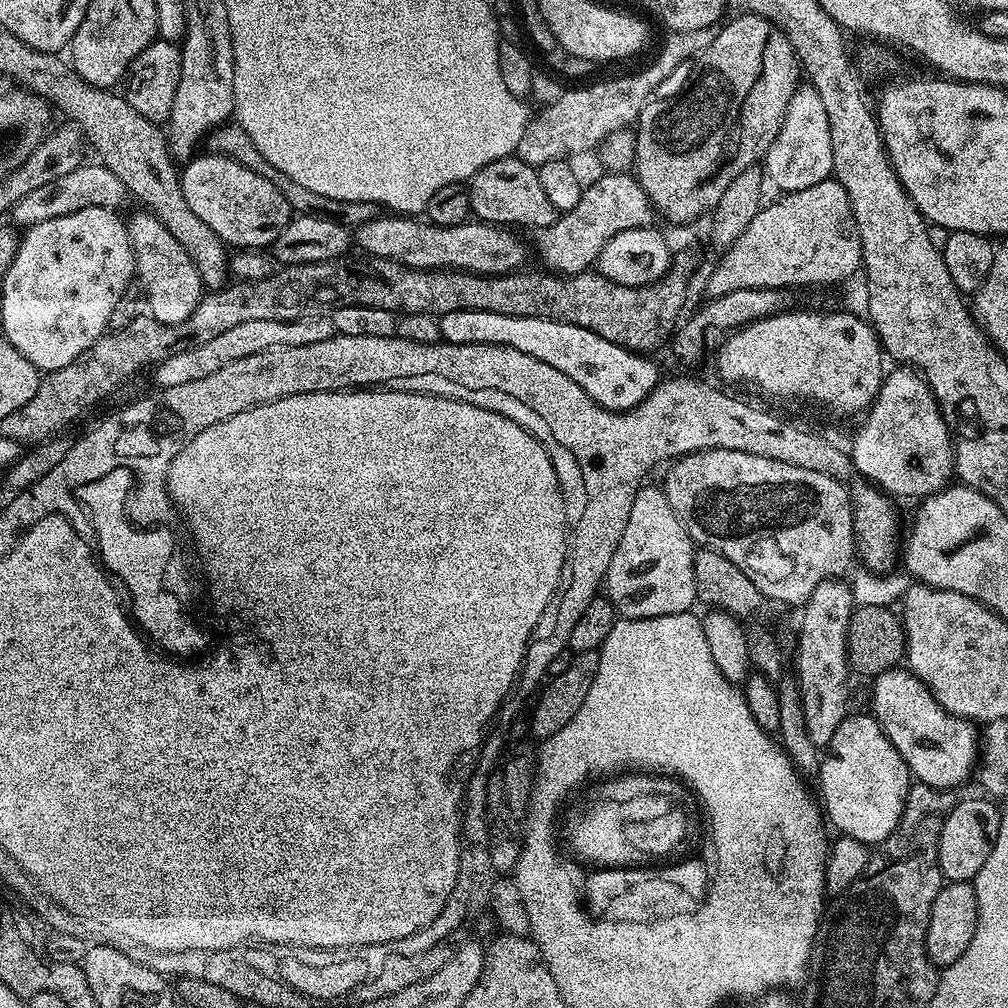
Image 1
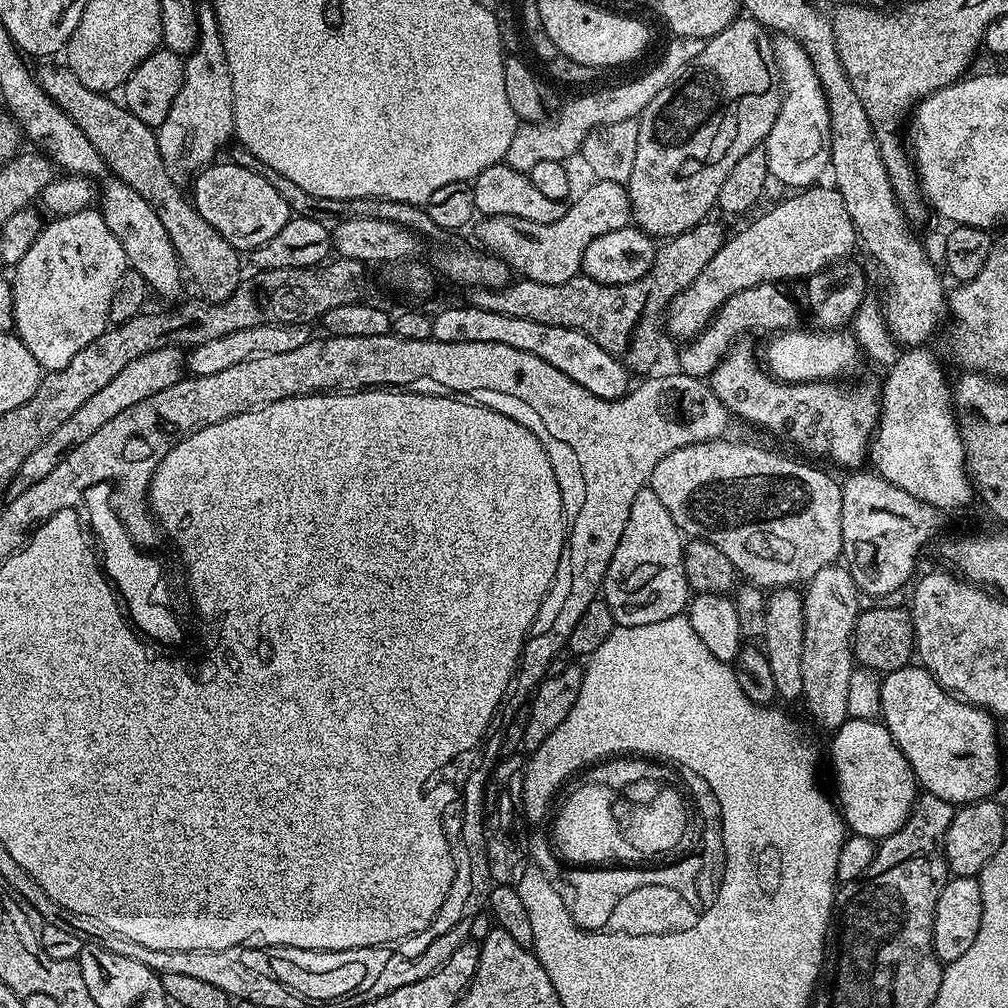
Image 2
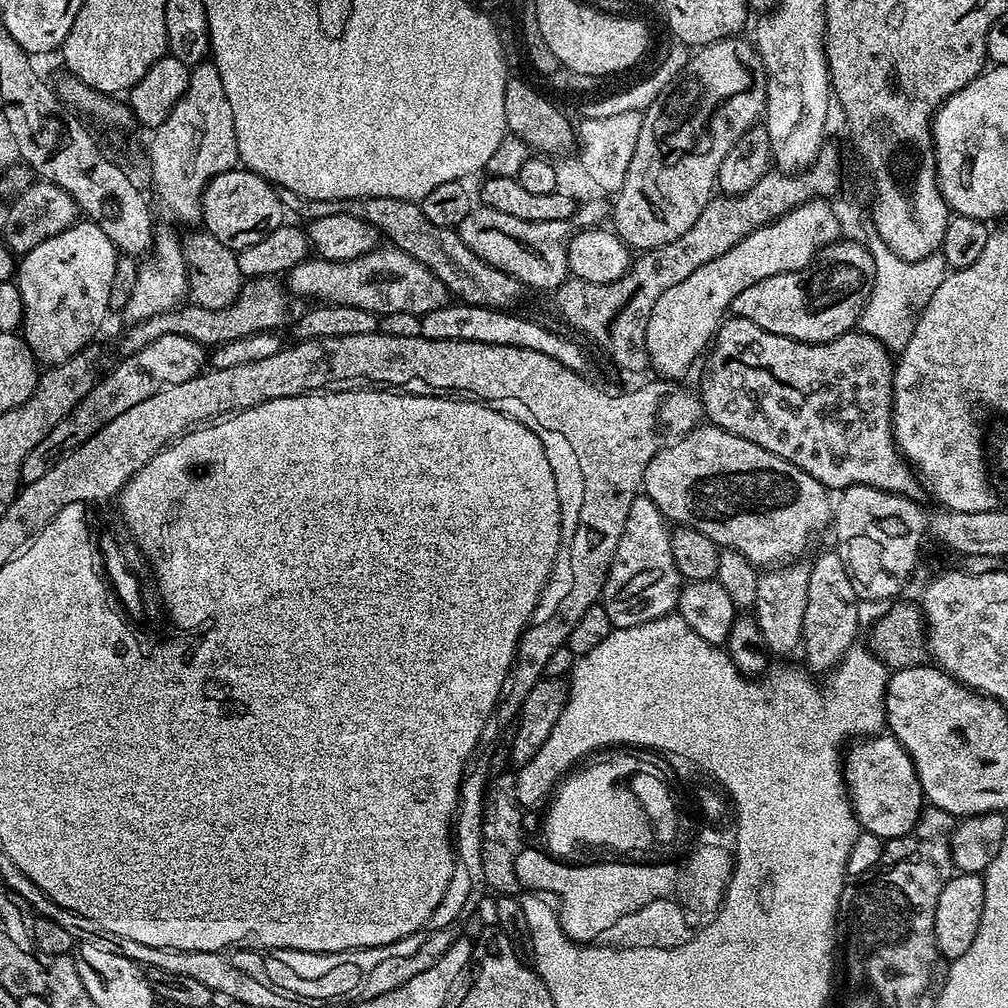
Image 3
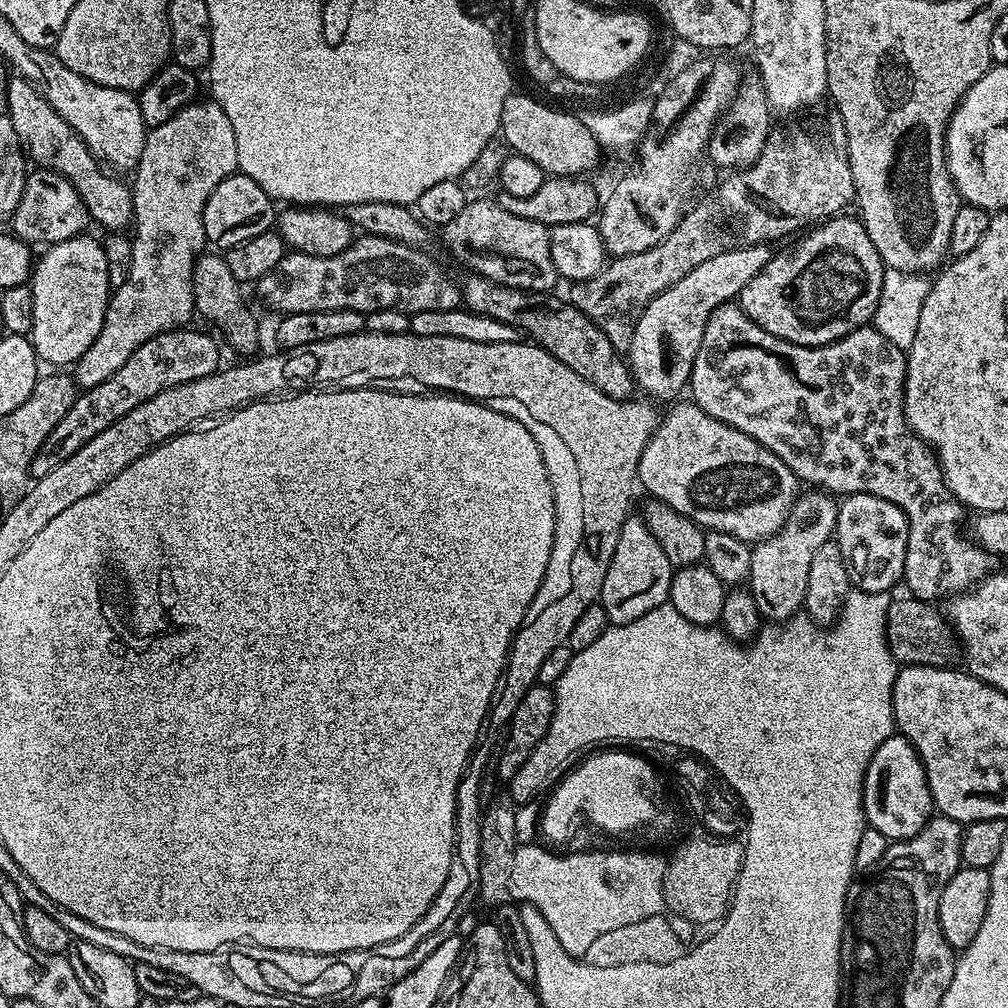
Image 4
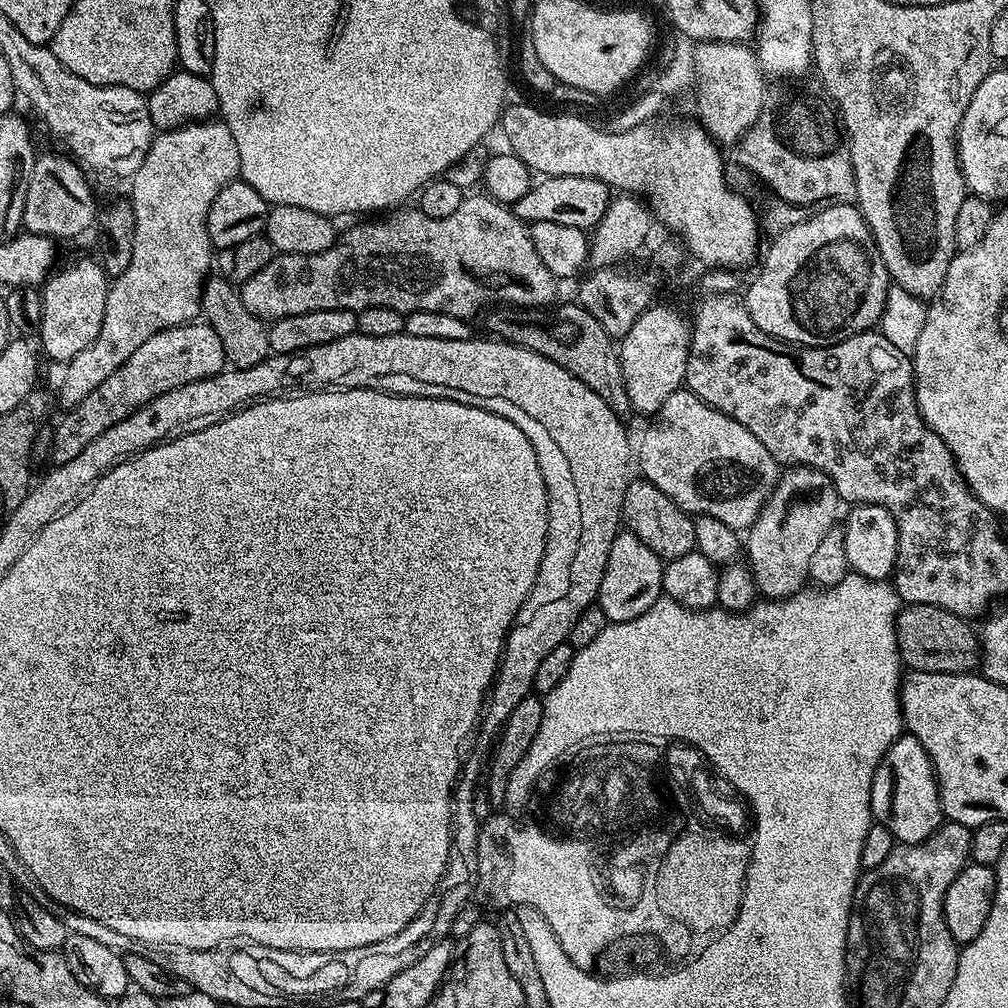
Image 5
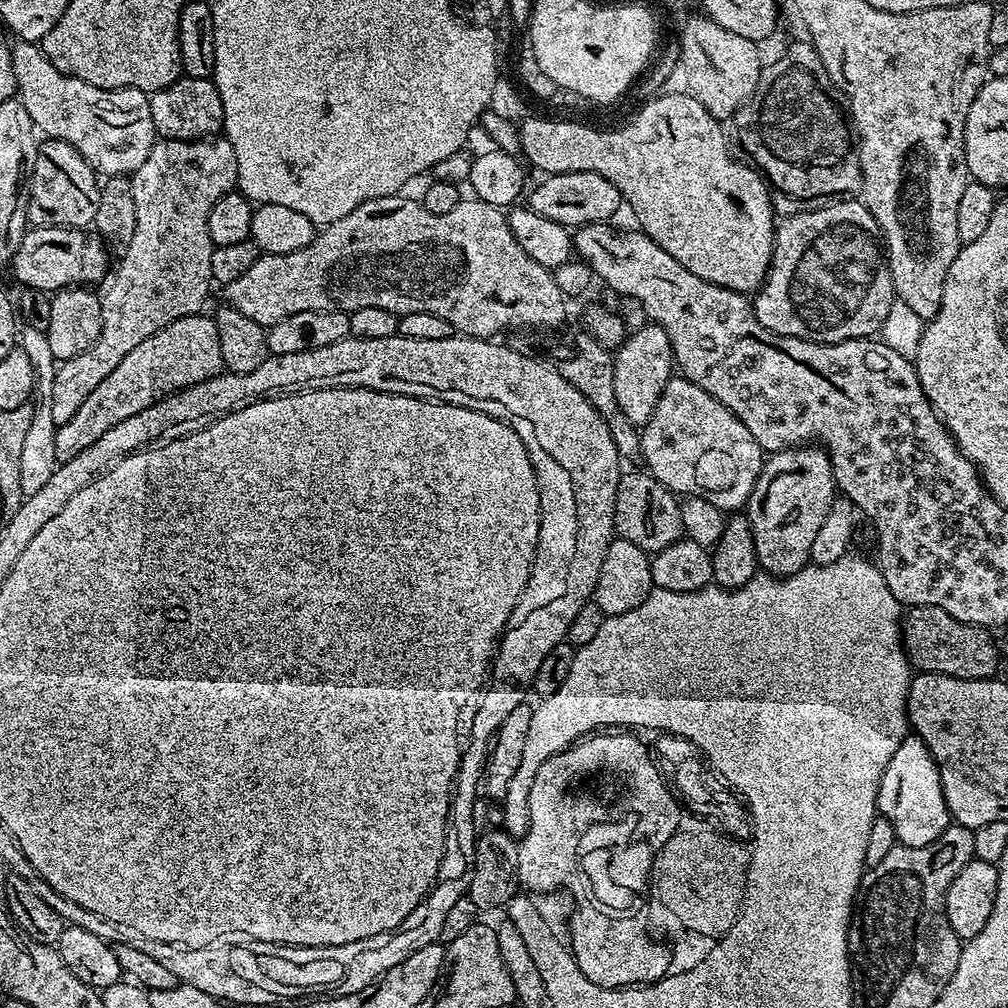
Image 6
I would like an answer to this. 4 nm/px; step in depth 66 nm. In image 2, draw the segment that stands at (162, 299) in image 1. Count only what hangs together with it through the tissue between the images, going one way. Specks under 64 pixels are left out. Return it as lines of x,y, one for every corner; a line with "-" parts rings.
108,178
104,188
102,184
98,192
98,211
102,214
106,226
110,226
114,238
122,242
129,268
142,274
142,278
155,295
157,292
168,300
174,299
179,294
180,287
186,284
186,277
180,267
178,254
170,242
170,234
166,234
166,226
162,226
162,218
158,218
150,202
146,202
146,198
138,194
138,190
126,186
126,182

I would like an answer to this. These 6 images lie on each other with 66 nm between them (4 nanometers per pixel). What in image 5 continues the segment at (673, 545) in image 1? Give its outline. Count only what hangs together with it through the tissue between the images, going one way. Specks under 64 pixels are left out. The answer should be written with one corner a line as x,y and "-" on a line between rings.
627,530
617,532
610,546
610,558
606,558
606,570
602,574
598,597
598,606
608,621
613,624
630,622
638,618
638,614
646,614
646,610
650,610
650,606
661,599
664,566
665,561
654,554
654,550
650,550
642,538

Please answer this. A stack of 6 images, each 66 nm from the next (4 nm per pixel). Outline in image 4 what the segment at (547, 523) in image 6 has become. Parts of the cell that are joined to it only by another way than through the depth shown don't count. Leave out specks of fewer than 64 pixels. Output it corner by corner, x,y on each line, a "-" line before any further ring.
542,450
542,462
546,462
546,470
550,478
550,486
554,494
554,514
556,515
556,525
554,526
554,546
550,550
550,566
546,566
546,574
540,583
538,594
534,602
530,602
528,610
534,610
546,600
564,600
568,594
568,584
570,584
570,556
572,548
580,540
582,532
582,500
580,500
580,482
578,482
578,472
576,466
570,462
568,452
564,450

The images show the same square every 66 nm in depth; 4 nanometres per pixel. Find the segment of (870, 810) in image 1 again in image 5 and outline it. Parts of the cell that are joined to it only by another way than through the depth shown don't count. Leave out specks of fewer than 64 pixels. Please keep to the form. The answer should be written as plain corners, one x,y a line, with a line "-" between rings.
902,734
889,746
872,779
872,815
877,821
887,823
893,841
900,844
917,844
939,830
940,788
932,771
932,760
918,738

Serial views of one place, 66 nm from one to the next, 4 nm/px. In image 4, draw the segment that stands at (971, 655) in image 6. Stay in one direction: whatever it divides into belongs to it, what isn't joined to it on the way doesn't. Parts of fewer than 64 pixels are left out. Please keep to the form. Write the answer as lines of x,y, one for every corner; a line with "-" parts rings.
905,595
905,600
893,599
888,605
886,618
886,638
888,649
897,665
921,664
935,668
947,668
955,665
958,660
958,641
955,631
946,619
945,613
940,612
935,603
917,600
915,596

